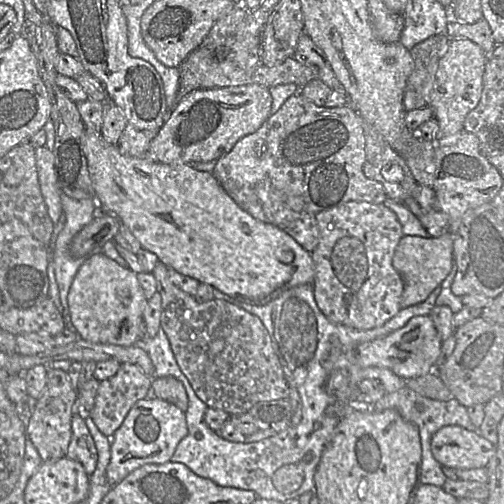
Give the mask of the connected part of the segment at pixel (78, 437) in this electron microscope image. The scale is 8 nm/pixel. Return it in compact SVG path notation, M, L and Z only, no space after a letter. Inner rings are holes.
M73 414L71 429L72 437L65 456L80 462L91 476L97 466L98 452L85 419Z

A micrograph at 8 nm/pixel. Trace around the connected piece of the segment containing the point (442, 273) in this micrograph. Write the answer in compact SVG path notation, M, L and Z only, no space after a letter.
M449 231L440 237L403 236L397 245L392 264L404 281L401 308L407 308L427 299L429 294L450 273L454 265L454 235Z

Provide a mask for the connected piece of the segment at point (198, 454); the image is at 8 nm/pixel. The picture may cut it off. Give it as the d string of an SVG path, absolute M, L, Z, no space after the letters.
M299 285L281 292L275 299L265 305L251 305L244 302L244 306L232 303L245 311L257 316L269 333L273 349L281 364L285 379L289 387L289 402L291 403L291 421L288 428L275 435L254 442L230 442L221 438L217 432L211 430L204 420L207 406L202 402L188 380L180 370L174 357L169 340L165 332L160 328L157 334L150 339L143 338L137 343L149 355L154 366L154 378L172 376L181 381L189 399L188 408L185 411L188 435L178 444L171 462L182 463L196 475L212 480L222 487L233 487L255 492L258 498L276 500L280 503L298 499L306 492L314 491L314 475L321 456L327 447L339 418L328 414L328 407L336 402L326 390L326 380L329 372L324 367L324 362L328 358L332 342L331 337L336 337L339 341L340 333L347 332L367 332L370 330L357 330L348 326L332 323L318 308L312 285Z

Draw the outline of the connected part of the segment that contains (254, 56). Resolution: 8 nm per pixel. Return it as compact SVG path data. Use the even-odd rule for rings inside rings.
M236 5L228 15L217 20L201 44L178 67L175 105L198 89L246 85L248 75L260 63L261 36L269 13L260 7L250 11Z

